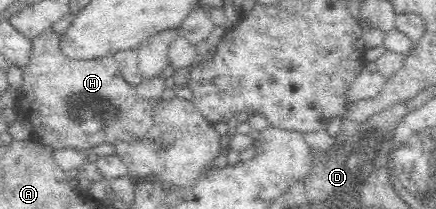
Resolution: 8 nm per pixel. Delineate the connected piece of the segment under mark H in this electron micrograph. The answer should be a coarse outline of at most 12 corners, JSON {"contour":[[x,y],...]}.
{"contour":[[34,37],[20,114],[53,149],[143,137],[154,106],[114,56]]}

